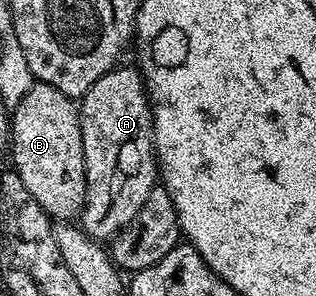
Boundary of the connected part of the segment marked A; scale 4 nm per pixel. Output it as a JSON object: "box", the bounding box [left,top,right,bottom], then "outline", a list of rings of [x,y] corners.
{"box":[79,67,158,241],"outline":[[[129,67],[108,71],[82,96],[80,132],[87,173],[85,208],[79,226],[98,241],[112,240],[143,209],[147,193],[158,186],[157,153],[153,149],[153,115],[140,72]]]}

